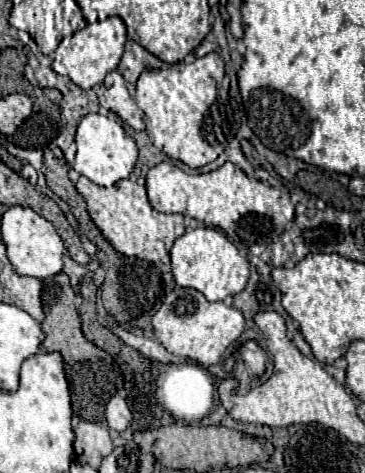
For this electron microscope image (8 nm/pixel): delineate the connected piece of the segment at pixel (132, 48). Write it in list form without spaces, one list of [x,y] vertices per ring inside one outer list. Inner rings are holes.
[[[129,40],[127,46],[125,46],[123,60],[119,62],[117,70],[119,70],[119,74],[121,74],[125,80],[135,82],[145,68],[161,68],[161,66],[163,66],[163,62],[161,62],[157,56],[153,56],[153,54],[149,54],[147,50],[139,48],[137,42]]]

